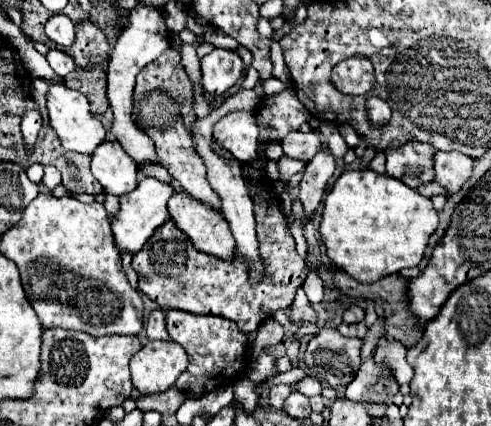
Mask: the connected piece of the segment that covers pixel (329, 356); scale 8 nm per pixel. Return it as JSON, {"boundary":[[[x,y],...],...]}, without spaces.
{"boundary":[[[320,329],[304,351],[308,373],[330,387],[348,385],[360,367],[362,339],[348,339],[338,329]]]}

